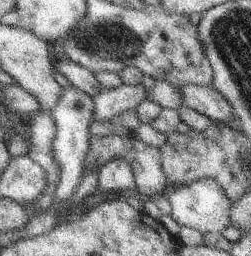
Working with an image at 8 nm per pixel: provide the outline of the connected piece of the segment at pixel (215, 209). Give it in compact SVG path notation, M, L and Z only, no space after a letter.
M201 179L192 185L171 190L167 196L173 207L172 216L182 227L190 226L209 234L224 233L233 225L234 203L226 188L217 179Z

